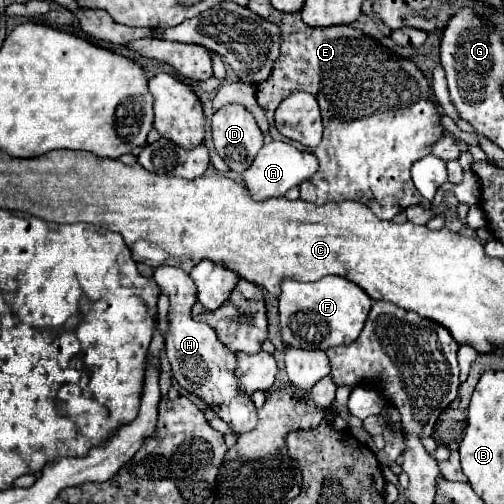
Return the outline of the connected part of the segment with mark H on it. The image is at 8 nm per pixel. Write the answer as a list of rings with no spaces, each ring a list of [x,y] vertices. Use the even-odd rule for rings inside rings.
[[[161,265],[153,273],[155,283],[159,285],[159,291],[163,291],[169,297],[169,313],[167,313],[167,325],[169,331],[165,335],[165,351],[167,359],[173,367],[173,375],[179,381],[179,385],[195,393],[197,397],[203,397],[217,415],[229,423],[229,427],[237,433],[247,433],[257,423],[257,411],[251,403],[251,399],[243,399],[243,395],[237,393],[235,387],[235,355],[217,339],[215,331],[207,323],[197,323],[191,317],[191,307],[195,305],[195,285],[191,283],[191,277],[171,265]]]

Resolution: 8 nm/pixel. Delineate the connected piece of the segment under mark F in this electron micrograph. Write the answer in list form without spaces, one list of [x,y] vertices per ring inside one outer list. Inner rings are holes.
[[[331,275],[315,283],[299,283],[293,279],[283,281],[279,295],[281,339],[287,347],[317,351],[327,351],[329,347],[337,345],[349,345],[359,337],[371,305],[371,297],[361,287],[343,277]]]

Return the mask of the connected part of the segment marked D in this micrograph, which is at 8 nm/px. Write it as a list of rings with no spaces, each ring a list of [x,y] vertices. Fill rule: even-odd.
[[[225,105],[213,115],[213,145],[231,171],[243,173],[263,147],[263,133],[243,105]]]

